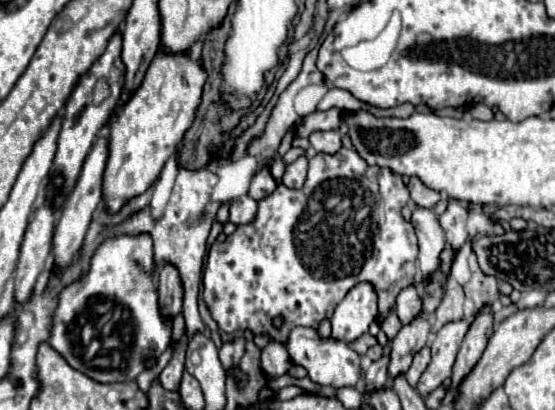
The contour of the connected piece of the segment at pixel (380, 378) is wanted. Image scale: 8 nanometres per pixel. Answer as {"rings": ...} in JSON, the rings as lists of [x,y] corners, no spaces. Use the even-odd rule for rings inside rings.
{"rings":[[[391,342],[387,346],[383,346],[383,356],[379,360],[375,360],[369,370],[363,374],[365,386],[367,390],[379,390],[385,386],[387,382],[387,366],[389,366],[389,352],[391,352]]]}

